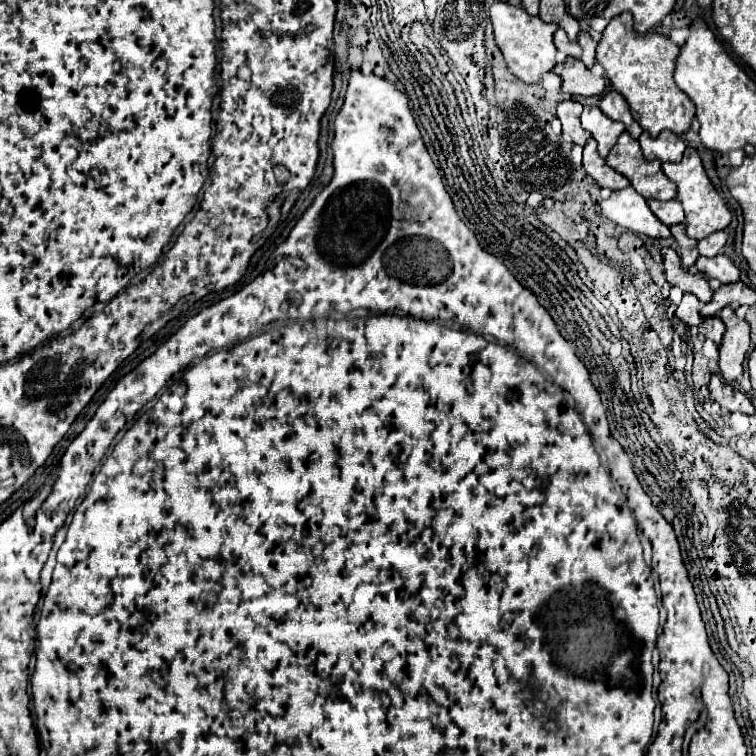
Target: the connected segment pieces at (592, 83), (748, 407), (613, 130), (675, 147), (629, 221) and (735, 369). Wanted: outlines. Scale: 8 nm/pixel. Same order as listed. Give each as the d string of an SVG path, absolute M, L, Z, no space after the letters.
M567 58L561 72L563 92L573 96L601 96L605 92L605 78L591 74L577 58Z
M713 374L713 376L711 376L709 390L711 390L713 400L719 402L721 408L725 408L725 410L729 410L729 412L755 414L755 408L753 408L751 400L749 400L743 392L737 392L737 390L733 390L729 384L725 384L719 374Z
M585 106L583 108L583 112L581 112L581 124L597 140L599 154L603 158L607 158L607 154L615 146L619 134L625 130L625 126L621 122L615 122L615 120L607 118L597 106Z
M669 130L661 132L657 138L651 138L649 132L643 132L639 136L639 144L641 144L645 160L649 160L649 162L659 160L661 164L681 160L683 150L685 150L685 142Z
M633 186L613 192L601 202L601 212L615 224L627 228L633 234L645 234L649 238L669 238L669 226L653 216L647 200L635 192Z
M723 308L719 318L727 328L719 346L719 368L727 382L735 382L743 374L743 360L749 348L749 324L737 318L733 308Z

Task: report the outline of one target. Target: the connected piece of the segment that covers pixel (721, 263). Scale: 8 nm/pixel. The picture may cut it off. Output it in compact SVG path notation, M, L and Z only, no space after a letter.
M719 254L715 258L705 258L699 256L699 260L695 262L697 270L705 276L705 278L717 278L721 284L731 284L739 280L739 268L733 264L733 260L725 254Z

